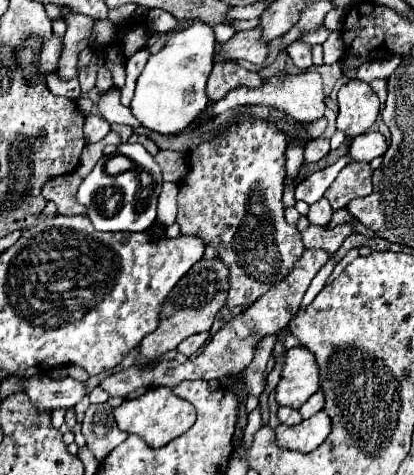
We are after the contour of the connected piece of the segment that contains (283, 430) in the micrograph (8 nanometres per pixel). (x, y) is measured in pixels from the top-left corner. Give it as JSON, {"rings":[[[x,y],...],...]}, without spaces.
{"rings":[[[318,411],[314,417],[304,419],[298,425],[292,427],[278,425],[274,429],[274,443],[290,451],[310,453],[326,439],[328,433],[330,433],[330,419],[324,411]]]}

